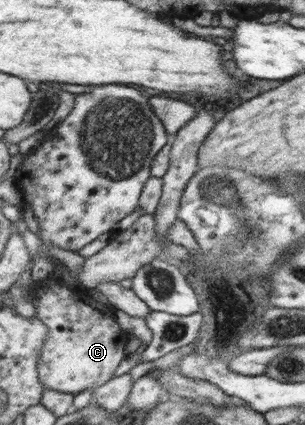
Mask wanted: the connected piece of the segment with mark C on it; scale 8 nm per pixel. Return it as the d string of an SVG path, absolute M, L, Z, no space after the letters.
M64 279L36 283L30 294L38 296L34 302L35 317L48 328L48 338L43 342L37 364L39 382L46 389L77 395L84 390L94 390L112 380L112 375L120 362L129 356L126 344L131 338L130 333L125 331L116 320L115 308L110 304L94 300L87 290Z

